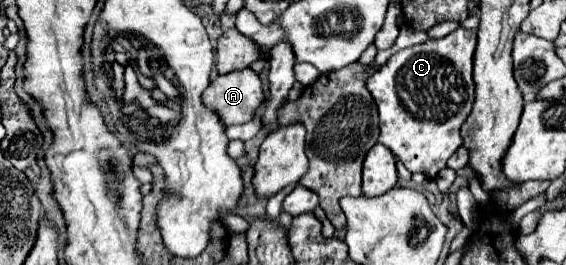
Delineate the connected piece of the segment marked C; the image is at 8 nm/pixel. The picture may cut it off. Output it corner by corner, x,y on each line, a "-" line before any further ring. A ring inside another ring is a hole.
460,27
442,39
400,49
366,79
366,89
372,93
380,115
378,141
386,145
410,173
418,171
434,179
462,145
460,127
474,103
474,49
476,31

